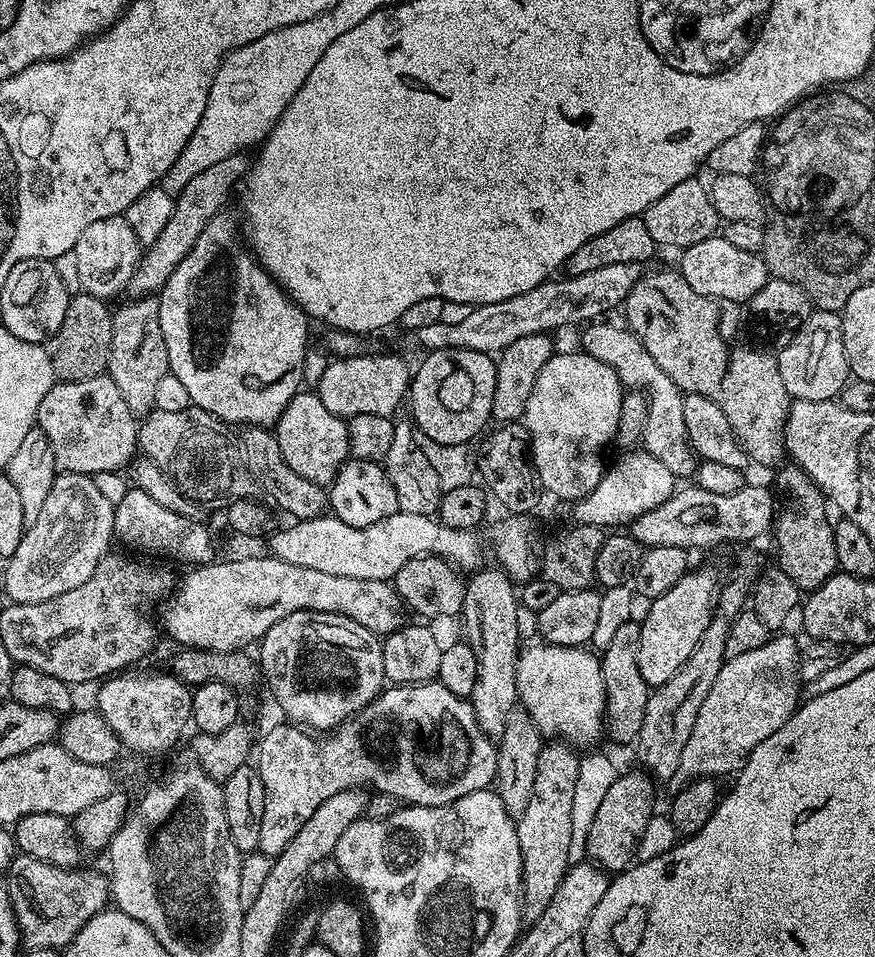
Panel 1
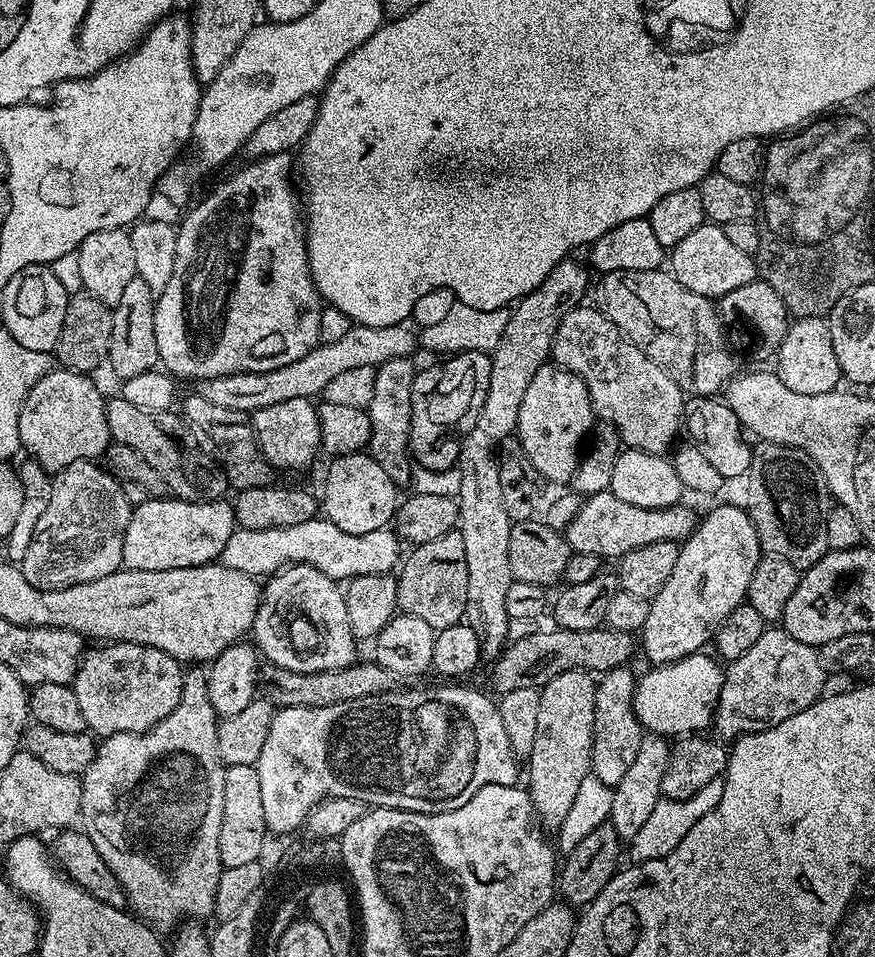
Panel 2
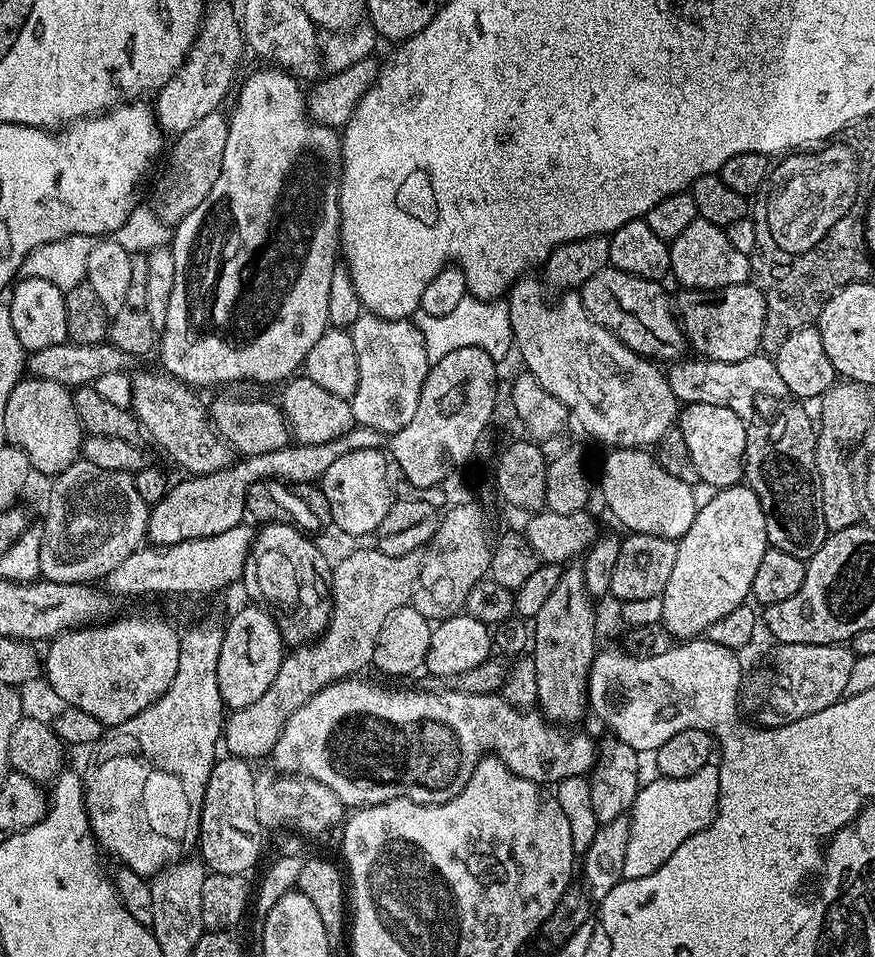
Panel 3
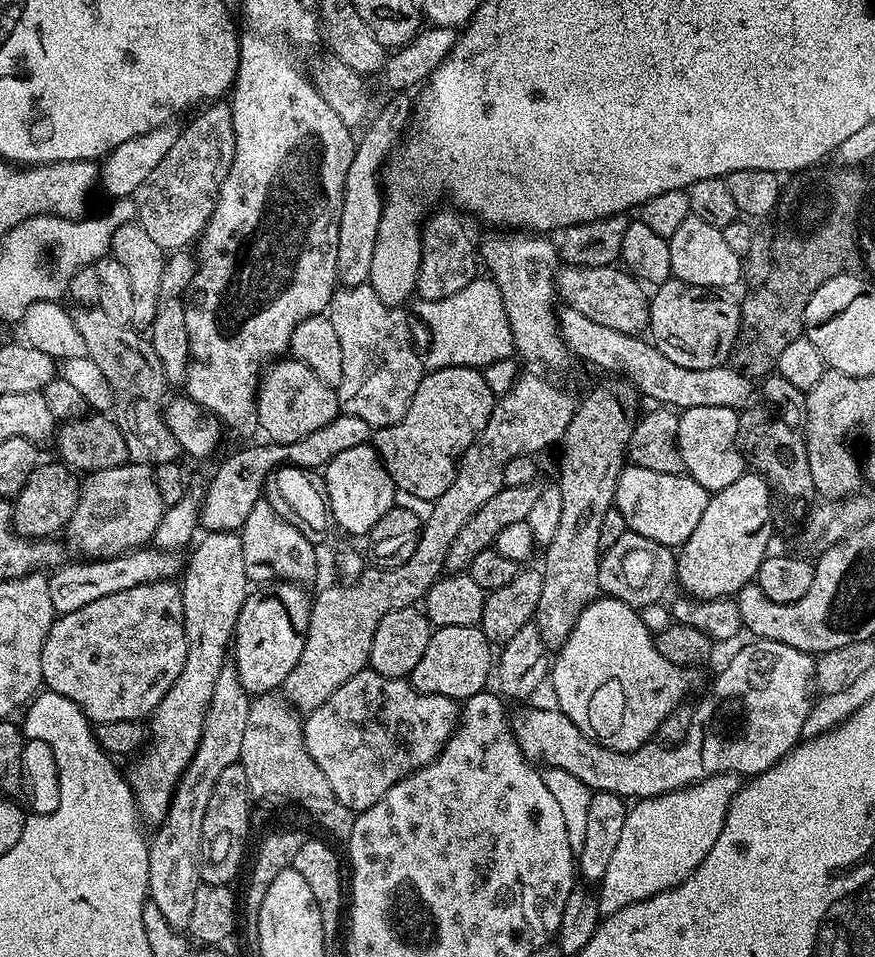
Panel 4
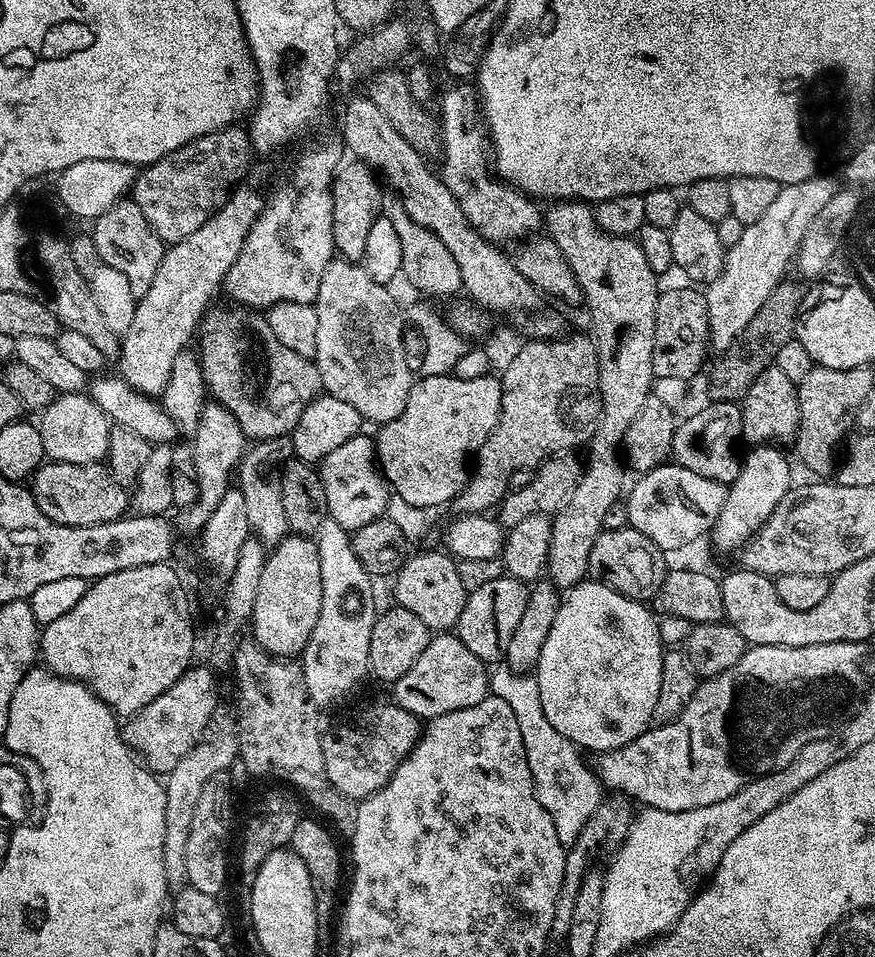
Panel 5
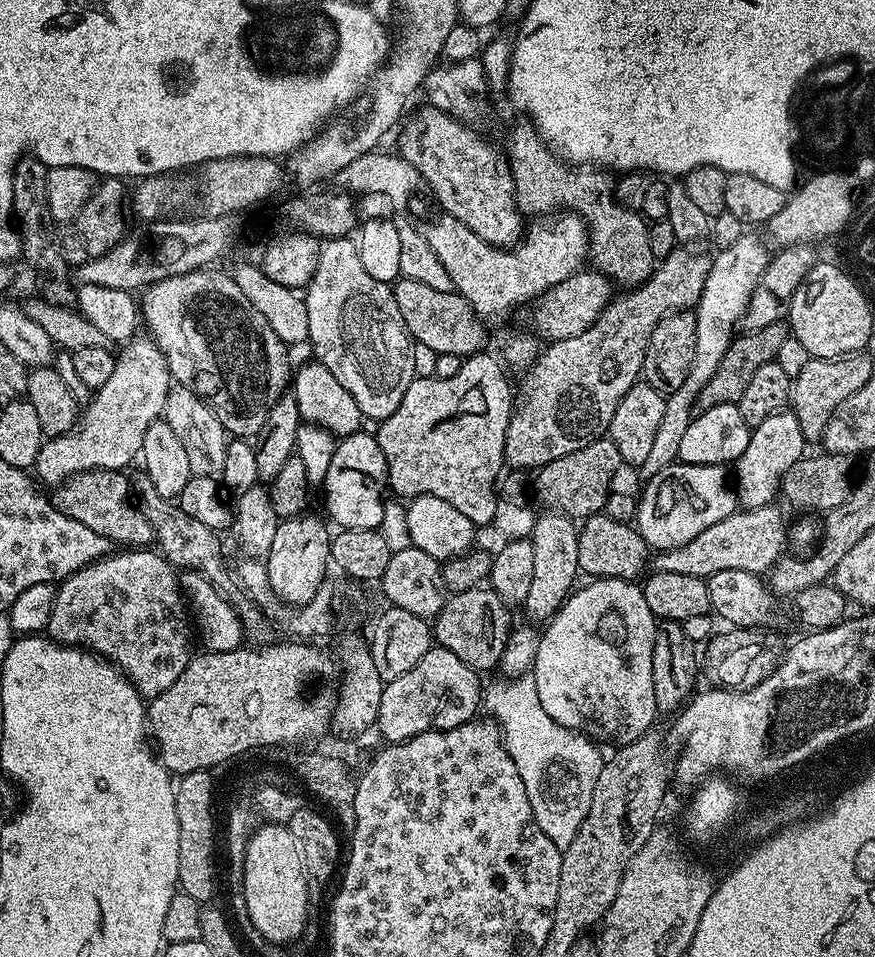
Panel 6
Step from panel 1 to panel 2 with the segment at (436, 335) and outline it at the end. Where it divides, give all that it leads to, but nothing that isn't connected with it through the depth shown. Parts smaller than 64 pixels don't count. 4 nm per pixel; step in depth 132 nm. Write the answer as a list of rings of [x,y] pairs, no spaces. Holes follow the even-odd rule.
[[[353,323],[352,328],[346,330],[346,334],[342,334],[342,338],[338,338],[338,342],[319,343],[315,348],[310,349],[305,356],[298,358],[298,362],[290,362],[290,366],[278,366],[278,370],[270,370],[269,372],[226,374],[213,380],[203,381],[199,385],[198,392],[206,402],[210,402],[214,406],[245,414],[262,410],[262,406],[274,406],[277,402],[286,402],[289,398],[316,398],[323,393],[326,386],[330,386],[330,382],[334,382],[334,378],[338,378],[338,374],[346,374],[346,370],[358,370],[358,366],[377,369],[380,365],[390,362],[394,358],[411,357],[412,351],[417,351],[418,336],[415,331],[411,332],[408,327],[407,323],[395,324],[394,326],[366,326],[365,324]]]

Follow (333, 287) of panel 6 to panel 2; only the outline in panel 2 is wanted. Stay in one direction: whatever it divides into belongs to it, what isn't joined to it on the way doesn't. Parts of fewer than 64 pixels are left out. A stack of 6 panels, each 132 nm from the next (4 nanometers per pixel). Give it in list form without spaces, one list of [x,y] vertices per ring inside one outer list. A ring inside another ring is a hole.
[[[403,356],[402,358],[394,358],[376,369],[374,398],[370,398],[366,409],[370,418],[370,426],[372,427],[367,451],[374,458],[374,462],[378,462],[378,466],[382,466],[382,470],[386,470],[386,474],[390,474],[390,478],[398,486],[404,486],[407,480],[409,483],[414,476],[414,464],[410,459],[408,439],[410,438],[410,426],[412,425],[412,383],[414,382],[418,368],[417,365],[412,365],[412,362],[409,357]]]

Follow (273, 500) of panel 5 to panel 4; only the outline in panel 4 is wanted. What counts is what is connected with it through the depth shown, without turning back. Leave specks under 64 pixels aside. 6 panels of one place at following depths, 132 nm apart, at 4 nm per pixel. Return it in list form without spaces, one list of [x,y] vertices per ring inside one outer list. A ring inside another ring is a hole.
[[[263,498],[257,499],[246,522],[238,529],[238,535],[242,542],[242,562],[246,562],[249,581],[305,582],[318,574],[316,545],[294,530],[294,526],[281,518]]]

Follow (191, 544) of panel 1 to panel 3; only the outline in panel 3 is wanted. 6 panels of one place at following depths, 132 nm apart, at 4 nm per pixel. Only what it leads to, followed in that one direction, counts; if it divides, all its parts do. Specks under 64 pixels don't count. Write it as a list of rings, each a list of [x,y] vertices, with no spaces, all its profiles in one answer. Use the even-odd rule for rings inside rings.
[[[354,426],[342,438],[334,438],[334,442],[322,442],[321,444],[298,444],[289,443],[287,448],[269,450],[266,454],[254,454],[246,456],[229,463],[227,468],[214,474],[205,476],[192,476],[184,478],[181,484],[173,483],[168,489],[168,496],[162,498],[162,502],[151,505],[148,513],[148,534],[147,539],[153,545],[161,548],[169,548],[172,544],[177,544],[183,540],[193,540],[194,538],[210,538],[214,534],[222,534],[222,530],[230,530],[238,526],[246,516],[246,494],[250,486],[259,480],[283,480],[286,484],[293,486],[304,486],[300,484],[315,485],[326,474],[326,469],[334,463],[334,458],[342,458],[342,454],[353,452],[359,448],[380,448],[381,437],[365,430],[359,426]]]

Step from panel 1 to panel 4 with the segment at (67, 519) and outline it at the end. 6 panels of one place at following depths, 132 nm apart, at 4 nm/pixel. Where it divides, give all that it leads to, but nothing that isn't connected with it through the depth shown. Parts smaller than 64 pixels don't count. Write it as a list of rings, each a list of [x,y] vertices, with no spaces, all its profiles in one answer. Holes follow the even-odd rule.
[[[129,462],[114,466],[114,470],[89,472],[83,477],[80,501],[68,522],[67,543],[72,543],[84,558],[107,558],[143,548],[158,530],[165,507],[151,464]]]

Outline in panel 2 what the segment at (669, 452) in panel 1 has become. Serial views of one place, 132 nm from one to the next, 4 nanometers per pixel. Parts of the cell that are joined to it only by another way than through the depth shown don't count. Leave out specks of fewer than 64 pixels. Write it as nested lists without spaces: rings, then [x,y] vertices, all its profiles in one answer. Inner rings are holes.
[[[584,307],[571,308],[566,314],[566,318],[562,318],[562,322],[554,334],[551,359],[559,367],[575,372],[576,375],[584,379],[584,385],[588,387],[588,393],[592,399],[593,413],[601,421],[616,427],[621,445],[625,449],[659,454],[667,453],[677,439],[677,437],[675,438],[676,431],[679,433],[682,428],[685,393],[680,391],[680,387],[672,381],[670,374],[666,374],[666,370],[658,367],[637,344],[631,344],[620,328],[614,326],[614,322],[610,322],[610,318],[606,318],[600,313],[599,308]]]

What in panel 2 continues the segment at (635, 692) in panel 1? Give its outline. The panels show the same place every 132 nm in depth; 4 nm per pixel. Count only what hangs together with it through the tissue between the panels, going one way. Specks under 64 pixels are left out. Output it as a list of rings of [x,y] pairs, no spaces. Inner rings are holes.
[[[616,667],[601,675],[596,683],[594,702],[594,746],[591,747],[591,773],[613,788],[630,769],[644,737],[644,729],[633,710],[636,676],[631,667]]]

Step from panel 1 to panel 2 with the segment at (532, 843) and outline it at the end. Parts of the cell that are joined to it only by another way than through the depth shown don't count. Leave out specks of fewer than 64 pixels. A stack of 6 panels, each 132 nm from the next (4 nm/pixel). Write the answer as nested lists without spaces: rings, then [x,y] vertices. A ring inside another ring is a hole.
[[[563,672],[550,678],[539,689],[538,731],[534,734],[532,752],[526,757],[526,780],[528,776],[527,794],[532,800],[532,810],[541,829],[559,830],[566,818],[566,810],[570,810],[578,786],[582,786],[582,778],[592,771],[591,747],[594,746],[594,702],[597,681],[587,672]]]

